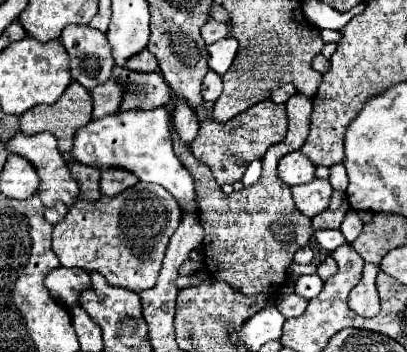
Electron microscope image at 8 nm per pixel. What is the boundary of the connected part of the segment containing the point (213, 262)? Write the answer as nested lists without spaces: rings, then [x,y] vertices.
[[[295,94],[291,100],[285,102],[287,106],[287,118],[289,118],[289,132],[283,142],[273,144],[267,154],[263,156],[263,174],[253,184],[243,188],[241,192],[225,194],[221,186],[215,182],[211,170],[201,162],[195,160],[189,146],[179,140],[179,134],[173,128],[173,150],[175,156],[181,160],[181,164],[189,170],[189,174],[195,178],[195,192],[199,200],[199,220],[205,228],[203,238],[203,264],[207,268],[207,274],[215,280],[229,282],[235,290],[253,296],[259,292],[269,294],[271,298],[277,298],[279,286],[285,280],[287,266],[293,260],[293,254],[303,248],[311,234],[311,220],[303,216],[291,196],[291,186],[283,184],[277,176],[277,164],[279,160],[301,148],[309,134],[309,118],[311,118],[311,98]]]

